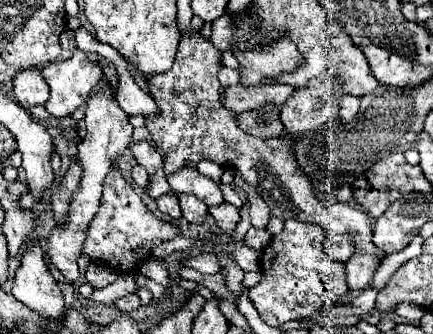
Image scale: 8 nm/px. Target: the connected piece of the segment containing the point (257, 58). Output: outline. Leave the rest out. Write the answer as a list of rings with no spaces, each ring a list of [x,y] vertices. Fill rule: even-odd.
[[[281,38],[269,48],[257,48],[251,52],[235,50],[233,54],[245,68],[241,72],[241,82],[245,86],[259,86],[271,82],[271,78],[277,76],[277,72],[291,72],[303,60],[295,44],[287,38]]]

